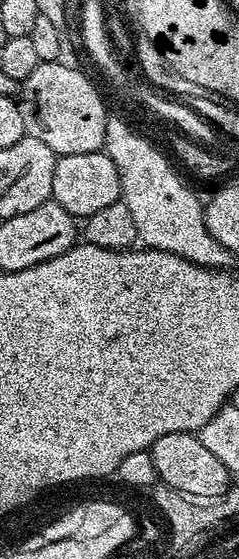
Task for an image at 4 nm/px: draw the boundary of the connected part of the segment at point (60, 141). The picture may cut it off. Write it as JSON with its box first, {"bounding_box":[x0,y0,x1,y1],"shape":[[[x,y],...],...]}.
{"bounding_box":[19,62,109,156],"shape":[[[43,62],[19,84],[19,103],[26,133],[47,142],[58,156],[91,154],[104,149],[109,116],[97,88],[77,68],[66,62]]]}

